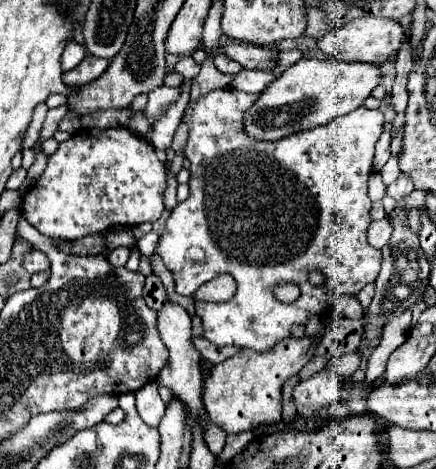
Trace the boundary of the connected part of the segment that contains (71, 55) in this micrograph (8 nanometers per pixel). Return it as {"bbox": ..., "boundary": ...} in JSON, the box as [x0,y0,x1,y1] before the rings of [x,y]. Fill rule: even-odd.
{"bbox":[62,41,86,73],"boundary":[[[76,41],[68,43],[62,53],[62,71],[66,73],[66,71],[74,69],[84,57],[86,57],[86,49],[80,43],[76,43]]]}

